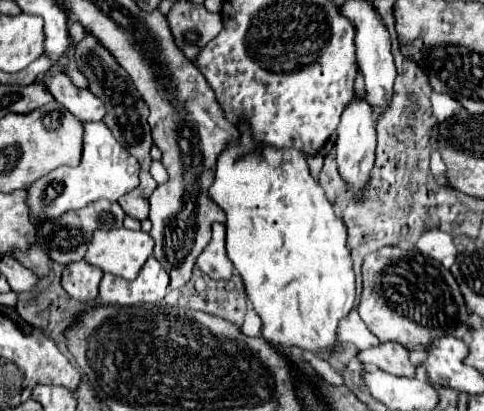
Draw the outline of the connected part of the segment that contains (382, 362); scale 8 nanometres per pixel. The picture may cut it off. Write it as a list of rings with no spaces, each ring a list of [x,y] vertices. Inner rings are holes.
[[[384,342],[380,346],[362,350],[360,352],[360,360],[366,366],[378,368],[378,370],[394,374],[394,376],[412,378],[416,374],[416,366],[410,362],[408,348],[398,346],[396,342]]]

